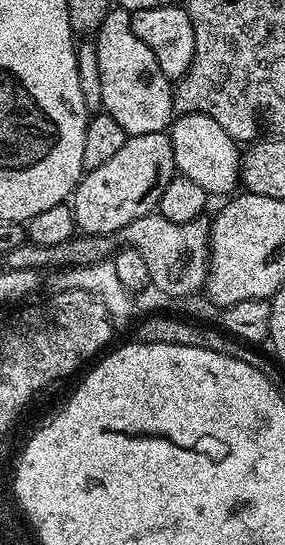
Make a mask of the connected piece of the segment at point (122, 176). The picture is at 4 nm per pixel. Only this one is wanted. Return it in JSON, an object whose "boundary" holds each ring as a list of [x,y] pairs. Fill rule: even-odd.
{"boundary":[[[166,131],[127,137],[124,146],[106,164],[100,165],[100,169],[86,171],[74,188],[75,228],[83,235],[110,237],[113,231],[114,234],[121,233],[124,225],[157,208],[160,193],[164,193],[175,174],[174,146]]]}

